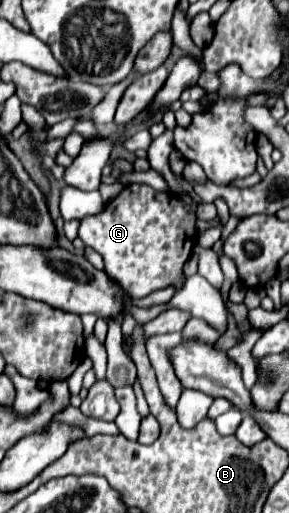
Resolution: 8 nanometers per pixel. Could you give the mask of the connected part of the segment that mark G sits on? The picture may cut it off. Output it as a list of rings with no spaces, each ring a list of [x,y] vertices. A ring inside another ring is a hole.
[[[130,184],[122,188],[122,192],[112,200],[112,208],[114,212],[110,212],[110,202],[108,202],[100,214],[84,218],[78,228],[80,240],[86,246],[94,248],[104,258],[104,266],[110,278],[114,278],[122,286],[122,290],[130,294],[130,298],[144,298],[168,286],[180,290],[186,282],[182,266],[190,258],[196,242],[196,216],[186,210],[184,200],[168,192],[158,192],[148,184]]]

